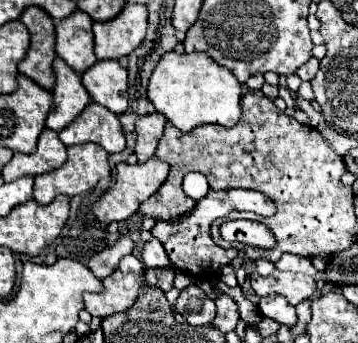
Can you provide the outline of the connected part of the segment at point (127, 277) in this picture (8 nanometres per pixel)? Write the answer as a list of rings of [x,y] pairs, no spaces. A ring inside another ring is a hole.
[[[125,256],[119,262],[117,270],[111,276],[103,278],[103,286],[105,290],[101,294],[87,294],[83,298],[89,314],[107,318],[111,314],[127,312],[135,304],[139,290],[145,286],[143,262],[135,256]]]

